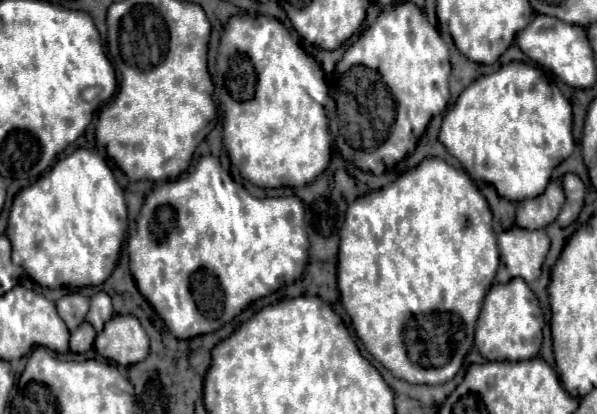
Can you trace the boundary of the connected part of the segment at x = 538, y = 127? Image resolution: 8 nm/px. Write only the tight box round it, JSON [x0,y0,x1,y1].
[438,62,574,202]

